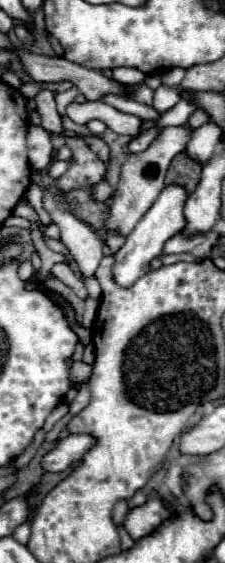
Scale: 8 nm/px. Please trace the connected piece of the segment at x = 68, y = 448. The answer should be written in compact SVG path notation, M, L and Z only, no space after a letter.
M68 435L60 439L56 447L42 457L42 469L50 473L60 473L68 469L74 461L80 461L92 445L94 439L90 435Z

